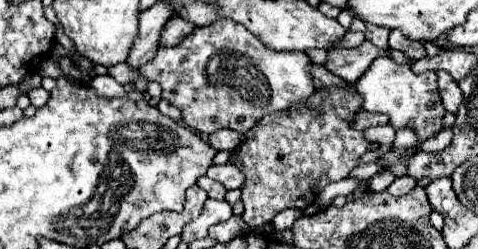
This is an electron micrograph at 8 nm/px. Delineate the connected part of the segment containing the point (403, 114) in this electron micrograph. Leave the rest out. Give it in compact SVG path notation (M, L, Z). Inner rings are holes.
M379 56L371 62L371 66L365 70L365 74L357 80L355 88L363 96L363 108L367 112L387 114L389 124L395 130L409 126L417 134L419 142L423 142L431 136L437 136L443 130L445 108L439 98L435 72L413 74L409 64L395 64L389 56Z

